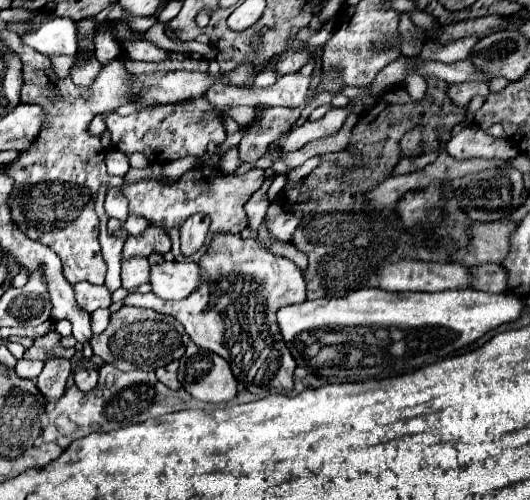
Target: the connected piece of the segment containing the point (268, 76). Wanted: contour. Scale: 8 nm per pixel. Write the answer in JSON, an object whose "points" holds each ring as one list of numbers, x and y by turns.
{"points":[[267,66,267,69,264,69,263,72,255,78,255,86,259,86,259,88,267,88,267,86,271,86,271,84,276,81,276,73,271,66]]}

